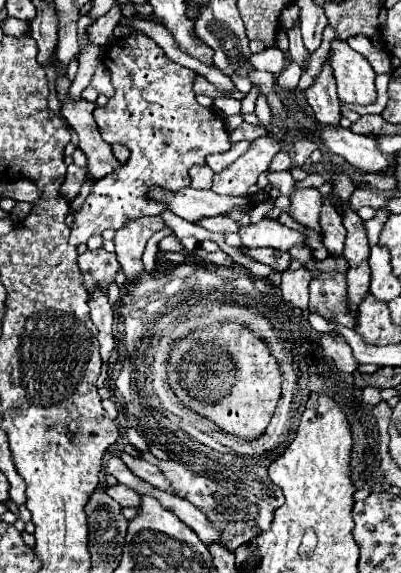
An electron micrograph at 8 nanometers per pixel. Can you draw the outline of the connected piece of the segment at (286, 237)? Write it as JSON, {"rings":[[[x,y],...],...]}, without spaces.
{"rings":[[[264,218],[258,224],[242,226],[238,230],[238,234],[242,238],[242,244],[248,248],[266,246],[266,248],[274,248],[280,252],[288,252],[290,248],[308,242],[306,234],[302,234],[300,230],[286,228],[284,224],[280,224],[278,220],[272,220],[272,218]]]}

